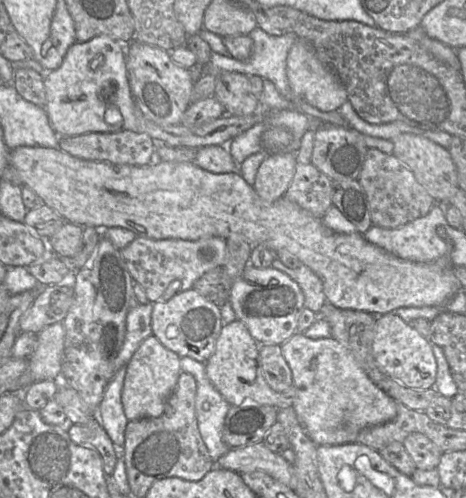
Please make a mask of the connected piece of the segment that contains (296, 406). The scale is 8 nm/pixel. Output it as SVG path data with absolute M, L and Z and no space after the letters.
M295 333L281 349L296 389L292 408L316 445L355 443L362 429L396 417L397 402L371 381L352 352L333 337L311 339Z

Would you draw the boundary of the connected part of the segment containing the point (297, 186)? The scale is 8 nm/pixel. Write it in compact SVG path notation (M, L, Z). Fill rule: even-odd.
M297 163L293 179L284 198L296 203L317 218L332 204L332 180L312 163Z

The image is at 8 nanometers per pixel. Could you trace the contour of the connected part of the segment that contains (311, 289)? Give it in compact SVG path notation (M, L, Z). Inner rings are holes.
M277 258L273 260L271 267L283 272L297 282L304 293L305 307L315 313L320 312L327 300L322 280L316 273L304 264L294 269L288 268Z

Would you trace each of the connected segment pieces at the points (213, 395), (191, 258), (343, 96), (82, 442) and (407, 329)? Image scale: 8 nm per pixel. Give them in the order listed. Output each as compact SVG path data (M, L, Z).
M181 357L180 368L183 372L191 374L196 380L197 425L201 438L216 466L219 458L229 450L223 440L223 429L231 404L207 377L205 363L190 357Z
M136 237L120 250L126 267L135 282L140 284L150 303L167 301L173 296L193 289L195 282L206 272L222 267L226 254L226 239L208 237L196 241L182 239L148 239Z
M297 39L287 57L287 76L294 94L322 112L337 111L347 101L347 91L337 75L307 42Z
M94 418L87 424L73 424L68 427L70 439L79 446L94 448L102 457L103 470L107 477L111 477L117 463L114 443Z
M393 313L377 315L372 351L379 369L410 389L434 388L437 362L431 343L411 325Z

